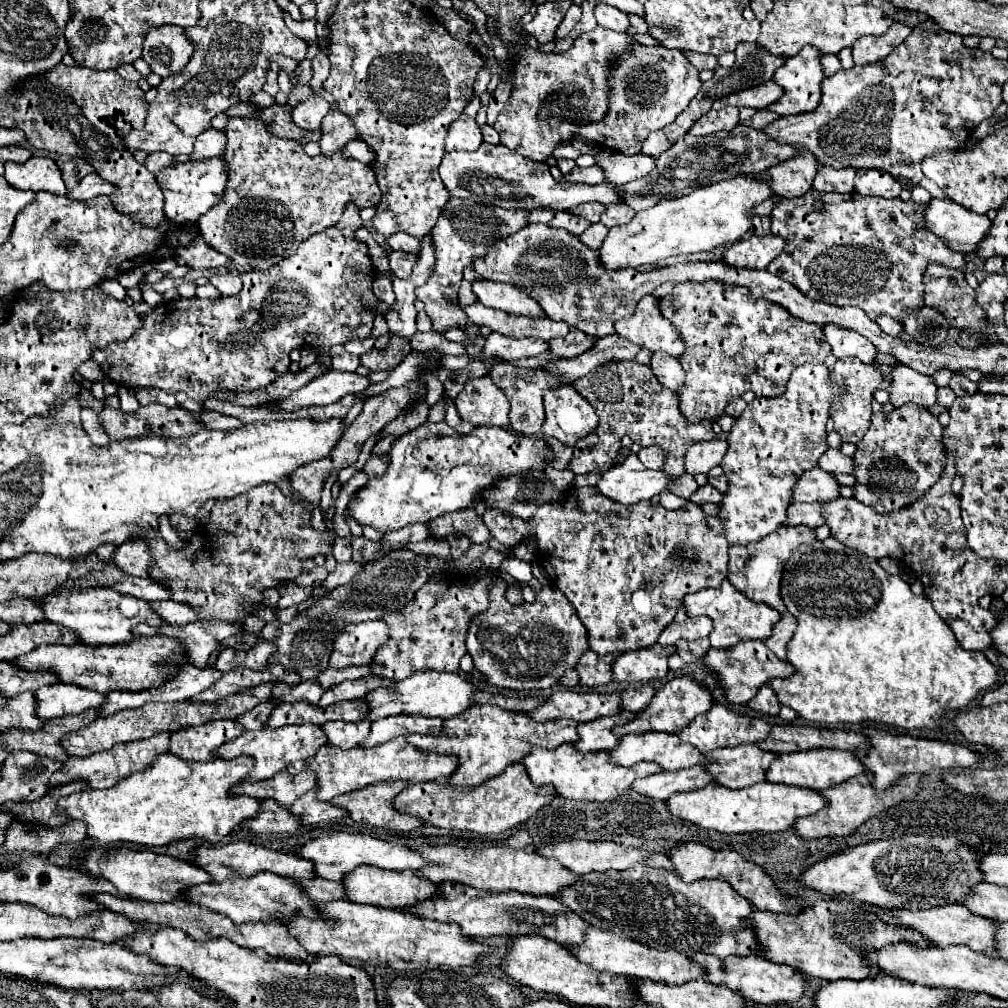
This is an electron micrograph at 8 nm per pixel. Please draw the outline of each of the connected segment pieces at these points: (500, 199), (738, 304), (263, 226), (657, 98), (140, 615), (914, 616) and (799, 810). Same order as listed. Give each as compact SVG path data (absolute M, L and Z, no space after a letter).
M482 144L474 152L448 152L440 164L440 178L448 188L450 196L468 198L474 202L496 204L502 208L550 208L550 210L570 210L574 204L582 202L600 202L622 204L626 194L614 184L580 184L580 182L556 182L548 170L546 162L532 162L518 152L508 150L506 146Z
M686 280L676 284L668 296L660 298L660 306L662 314L666 314L666 318L670 318L674 326L678 326L678 330L682 330L682 338L686 342L686 354L678 358L678 362L686 370L686 380L684 386L678 388L678 396L682 412L692 422L716 420L720 414L724 414L724 406L732 398L738 398L748 390L752 390L756 396L782 396L794 368L808 362L822 364L826 356L832 354L830 344L824 338L824 328L820 324L806 324L800 318L788 314L784 306L754 298L744 286L730 286L718 280Z
M230 118L228 120L228 126L226 126L226 134L228 134L228 142L226 142L226 162L228 162L228 184L226 184L226 190L224 190L224 198L214 204L206 214L202 214L202 218L198 218L198 228L202 230L202 238L206 238L206 242L210 242L210 246L214 246L214 250L226 254L234 264L242 266L244 270L268 270L272 268L274 264L282 262L284 258L292 256L298 248L300 242L304 242L306 238L310 238L312 234L318 234L330 226L336 226L340 216L342 216L342 206L346 202L354 202L358 208L366 208L366 206L376 206L380 202L380 190L378 190L378 184L376 184L376 176L374 176L374 170L372 166L366 166L354 158L344 158L342 150L338 150L336 154L332 156L324 156L324 154L318 154L318 156L308 156L302 148L302 144L298 140L288 140L288 138L278 138L274 136L268 126L262 122L262 118Z
M638 46L634 54L624 54L622 62L614 66L614 78L610 78L610 110L606 118L602 122L582 126L578 136L620 154L638 154L642 150L642 142L646 140L642 134L650 134L672 124L698 94L700 84L698 70L690 66L682 50Z
M90 588L84 592L70 592L70 590L54 592L44 598L44 614L48 622L56 622L74 630L82 642L92 646L132 642L132 638L136 636L134 626L138 626L140 622L146 622L150 626L168 624L152 610L150 602L134 598L130 594L116 592L114 588Z
M832 536L824 542L800 546L796 550L796 554L790 556L790 562L786 562L786 570L782 576L782 600L784 600L788 612L794 614L798 620L796 634L792 636L792 640L788 644L788 662L796 668L796 674L790 678L774 678L774 682L770 682L770 686L774 688L774 692L778 694L778 700L784 706L790 706L808 722L816 722L816 724L824 724L824 726L826 724L836 726L842 722L844 724L862 724L862 722L876 724L878 722L884 726L896 726L900 730L936 730L948 710L954 712L954 710L968 706L978 696L980 690L986 690L998 682L996 666L982 652L962 650L958 646L958 640L954 638L954 632L950 630L950 626L946 626L946 622L942 618L938 618L938 614L934 612L934 608L926 596L914 596L910 590L910 584L904 582L900 576L890 576L878 562L840 544Z
M714 782L702 790L682 792L668 798L668 808L674 816L698 824L702 828L726 832L726 834L744 834L744 832L779 832L791 829L794 822L802 816L810 816L822 810L828 800L818 790L806 790L802 786L760 782L758 786L730 790Z

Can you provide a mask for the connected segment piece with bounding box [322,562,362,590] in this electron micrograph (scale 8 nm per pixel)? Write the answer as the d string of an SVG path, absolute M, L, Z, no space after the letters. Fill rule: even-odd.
M346 562L346 564L338 564L334 572L328 574L328 578L322 582L322 588L326 590L334 590L336 586L342 586L346 582L350 582L350 578L354 578L354 574L362 568L362 564L358 562Z

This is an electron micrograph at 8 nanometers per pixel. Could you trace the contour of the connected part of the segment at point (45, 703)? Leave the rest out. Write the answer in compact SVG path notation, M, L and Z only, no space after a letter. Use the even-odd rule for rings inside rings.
M64 682L36 690L36 698L38 698L38 714L42 714L42 718L46 720L66 714L80 714L90 706L98 708L106 702L106 694Z

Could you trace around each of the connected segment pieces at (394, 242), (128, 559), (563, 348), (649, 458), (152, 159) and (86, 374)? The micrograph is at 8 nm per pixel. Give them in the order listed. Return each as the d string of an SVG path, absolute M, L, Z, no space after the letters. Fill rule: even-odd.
M396 232L388 238L388 244L392 250L402 250L402 252L410 252L410 254L420 254L420 240L406 234L406 232Z
M142 538L130 540L122 546L118 546L114 552L114 564L132 576L146 578L150 574L152 562L154 562L154 558L152 558L150 546Z
M570 328L568 336L564 338L554 338L550 340L550 350L558 356L558 358L574 358L578 354L584 354L586 350L590 350L596 344L596 336L590 334L582 334L582 330L578 328Z
M656 446L640 448L638 458L640 458L640 462L642 462L646 468L650 468L650 470L662 470L662 468L664 468L664 462L666 462L662 450L656 448Z
M148 154L148 156L146 156L146 168L148 168L152 174L158 174L158 172L162 172L164 168L174 166L174 164L178 164L178 162L176 162L174 156L170 156L170 154Z
M96 360L82 362L82 366L78 368L78 372L80 372L80 376L84 380L90 380L90 382L102 382L102 378L104 378L104 372L100 370L100 364Z

